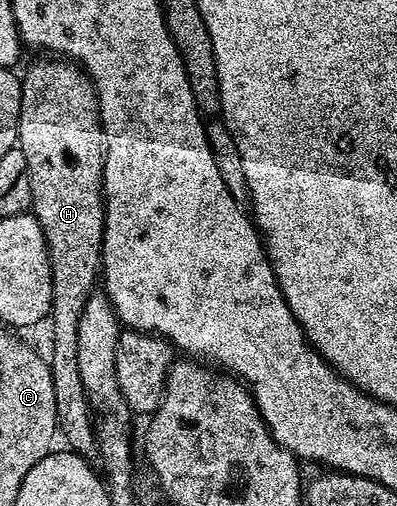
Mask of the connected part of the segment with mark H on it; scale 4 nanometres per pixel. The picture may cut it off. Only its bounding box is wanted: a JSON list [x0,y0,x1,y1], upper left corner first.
[17,59,105,468]

